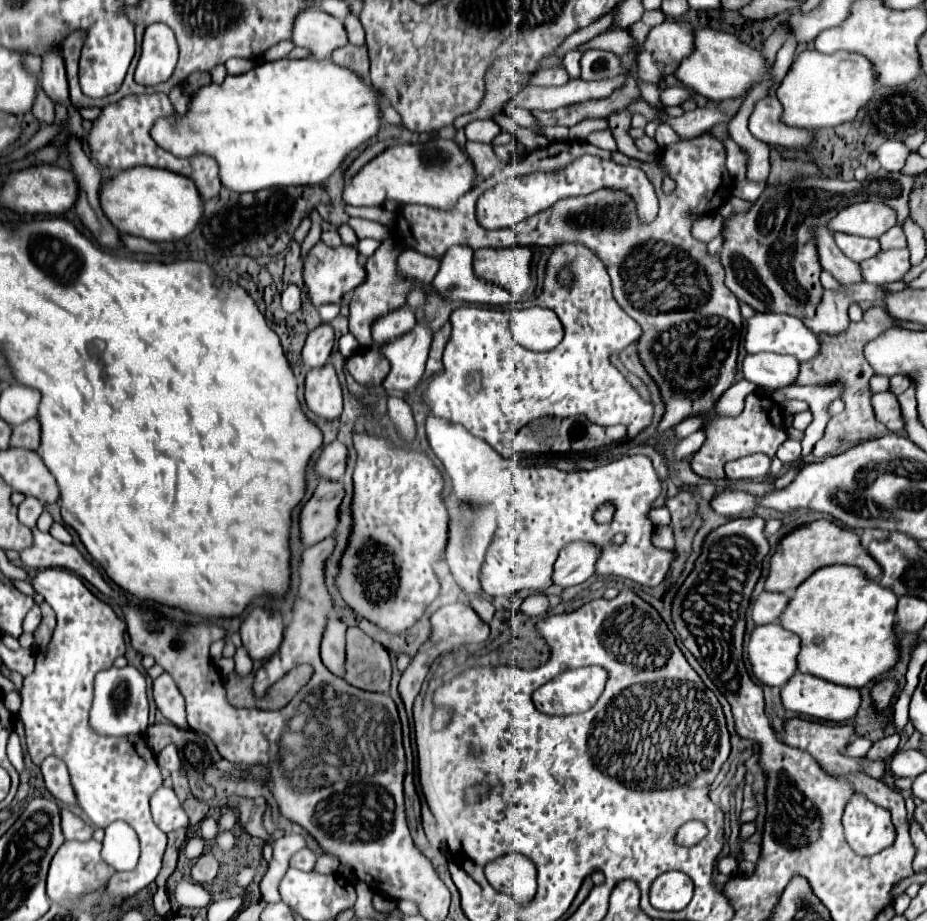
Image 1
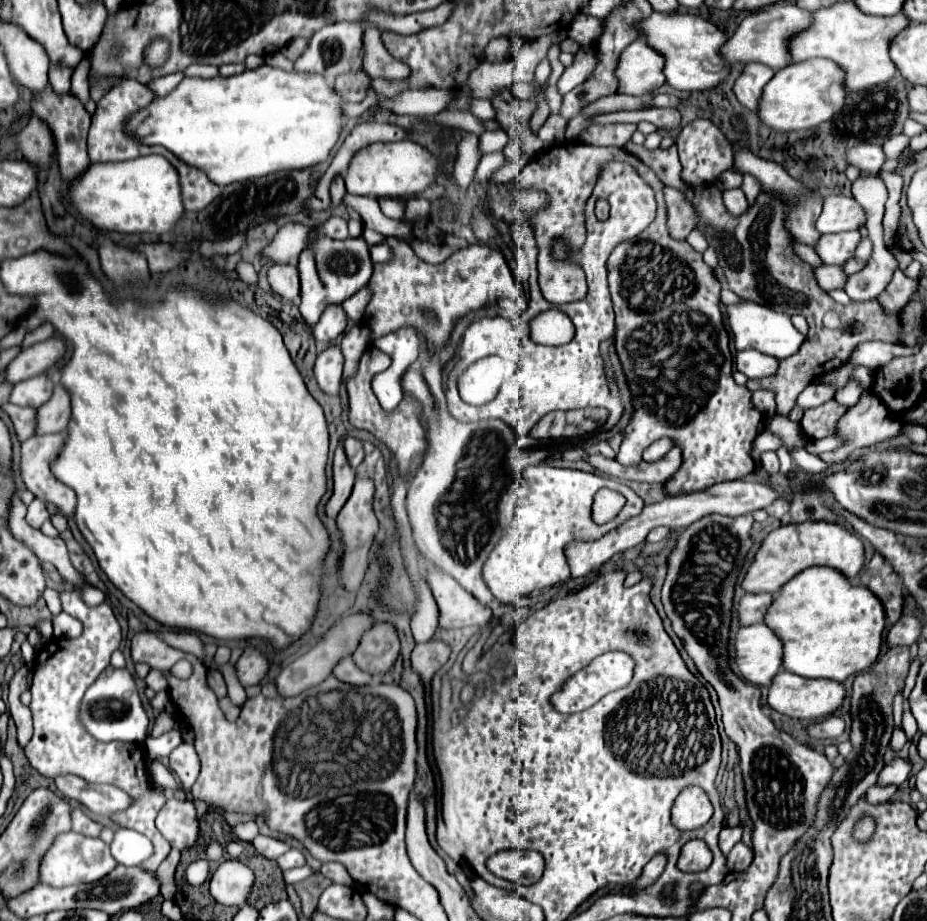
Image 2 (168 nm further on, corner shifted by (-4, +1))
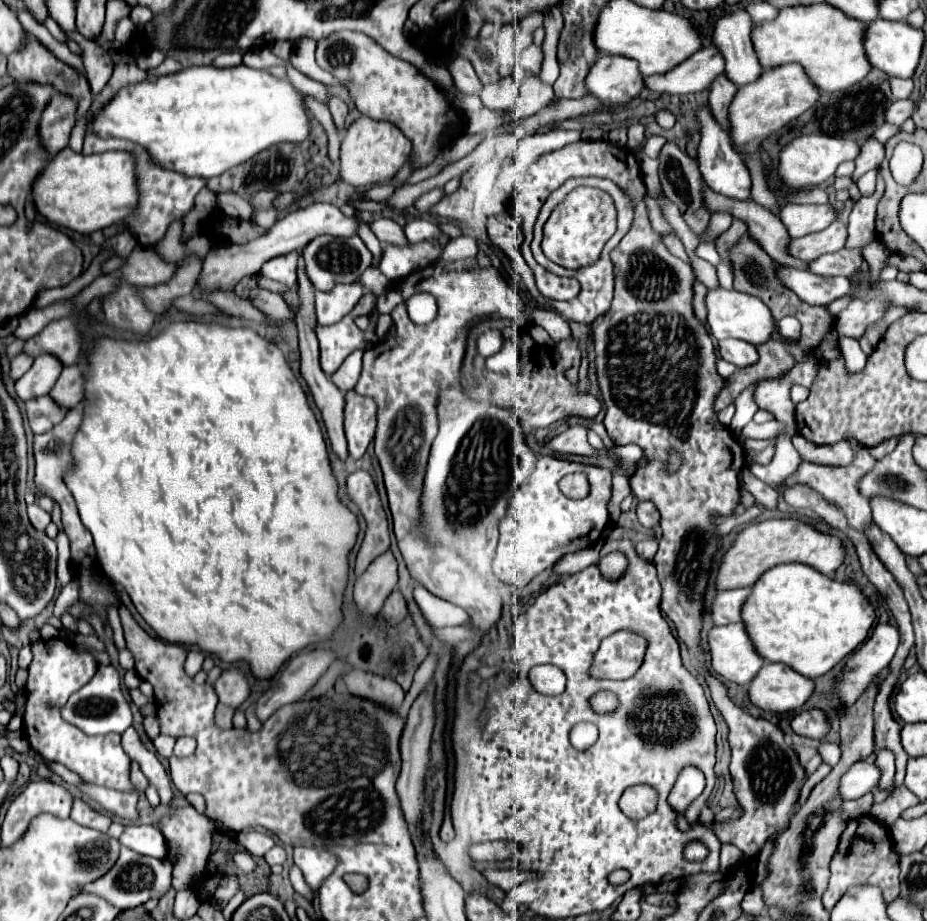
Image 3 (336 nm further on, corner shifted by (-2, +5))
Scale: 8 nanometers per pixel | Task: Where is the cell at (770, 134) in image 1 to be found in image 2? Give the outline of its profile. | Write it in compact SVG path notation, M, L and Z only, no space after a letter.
M760 63L744 65L744 71L734 81L734 87L732 87L736 99L746 109L756 111L758 109L758 99L762 95L762 89L772 79L772 75L774 75L774 71L770 67L766 67L766 65L760 65Z

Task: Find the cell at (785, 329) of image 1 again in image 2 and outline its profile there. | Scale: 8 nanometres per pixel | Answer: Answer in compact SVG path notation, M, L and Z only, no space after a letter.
M742 299L734 305L728 305L726 307L726 325L730 329L732 341L738 351L740 349L756 349L756 351L760 351L764 355L772 355L776 359L784 359L788 355L794 355L804 341L804 335L800 335L796 331L796 327L792 325L788 315L776 313L770 307L754 303L754 301Z

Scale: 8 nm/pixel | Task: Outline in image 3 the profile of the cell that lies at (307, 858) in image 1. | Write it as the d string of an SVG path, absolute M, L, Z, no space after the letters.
M276 845L264 855L264 859L268 865L284 865L286 863L286 851L284 851L284 847Z

